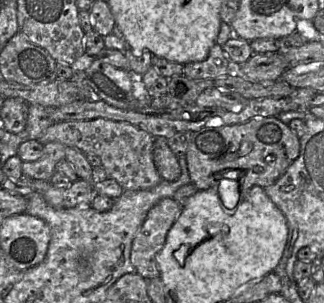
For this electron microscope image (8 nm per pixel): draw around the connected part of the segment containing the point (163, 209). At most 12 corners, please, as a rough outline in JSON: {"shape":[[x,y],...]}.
{"shape":[[163,198],[148,212],[130,260],[146,280],[160,277],[156,262],[182,207]]}

